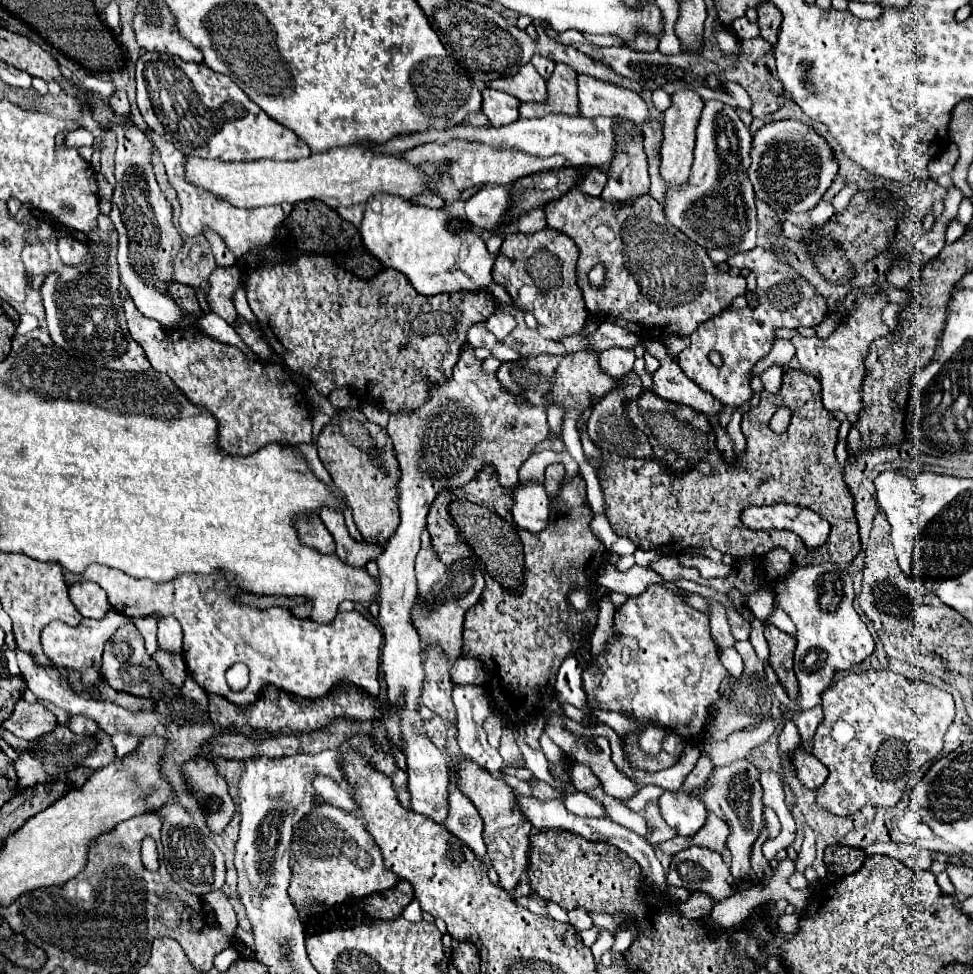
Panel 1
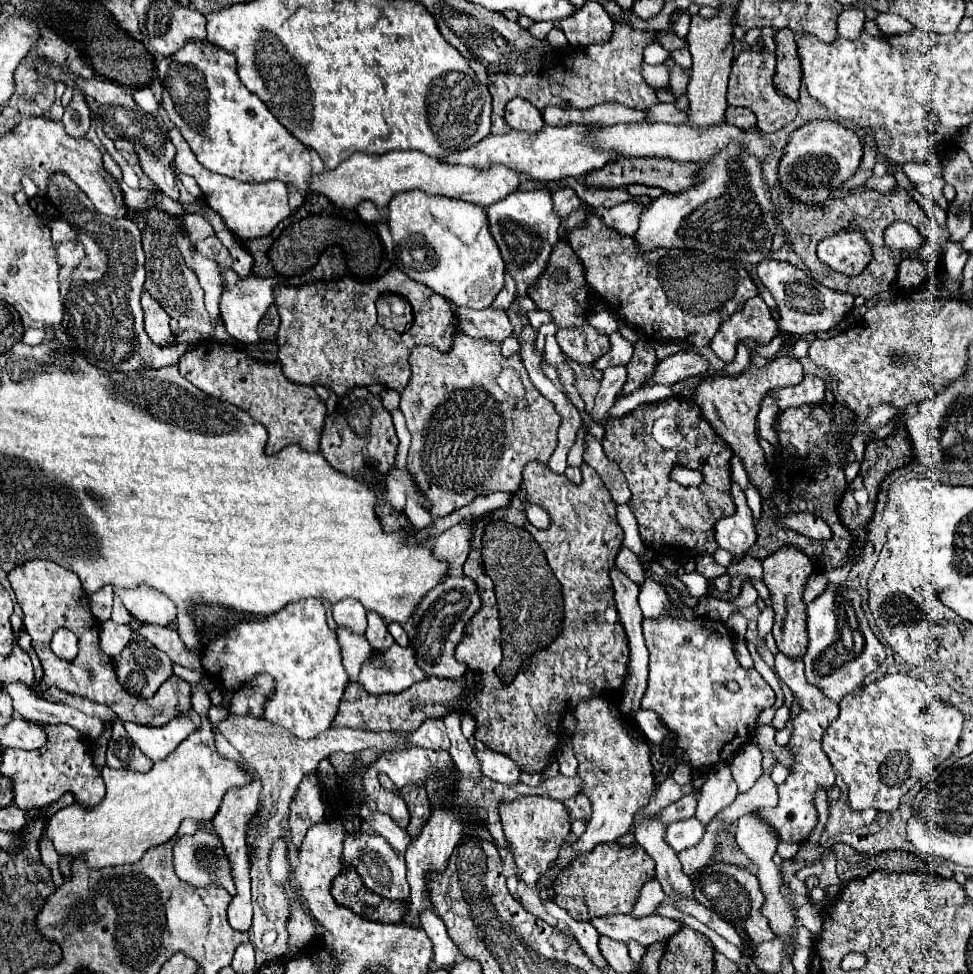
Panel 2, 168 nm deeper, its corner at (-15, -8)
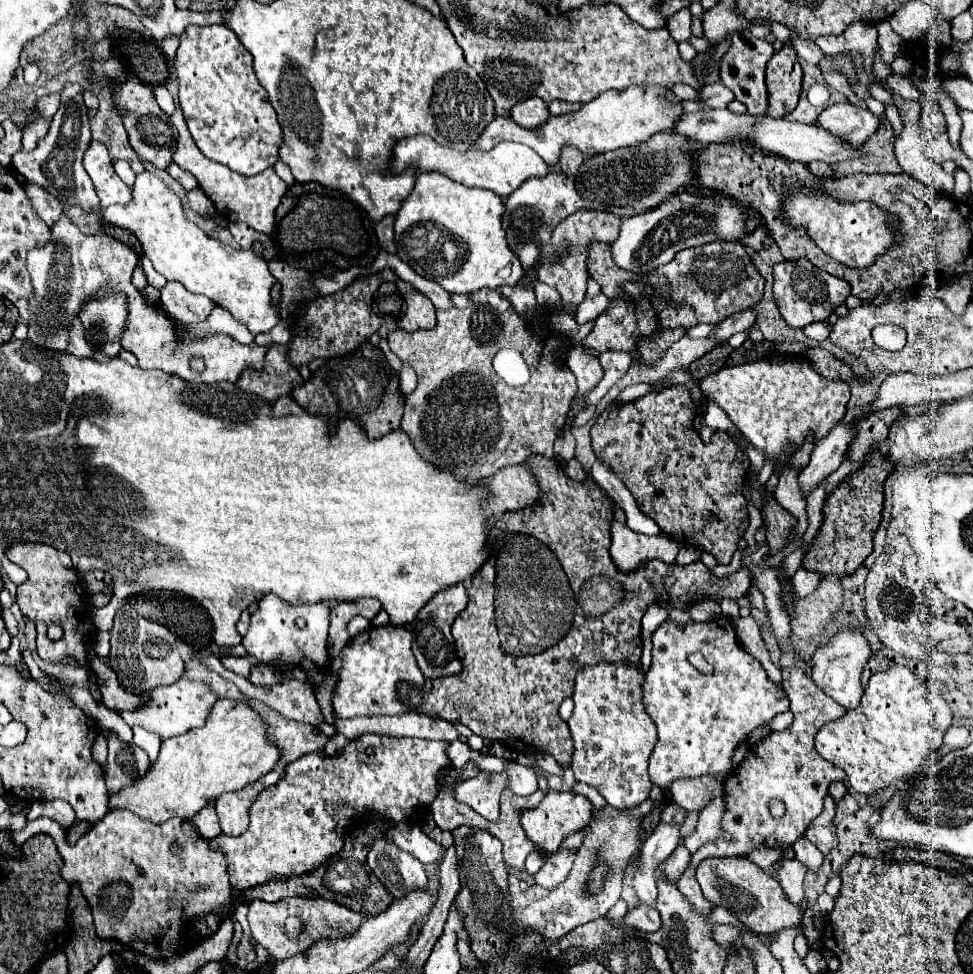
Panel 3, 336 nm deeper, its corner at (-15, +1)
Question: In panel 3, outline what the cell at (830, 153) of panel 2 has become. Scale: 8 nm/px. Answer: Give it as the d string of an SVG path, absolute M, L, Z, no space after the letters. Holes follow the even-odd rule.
M845 101L827 107L819 115L817 125L845 141L851 141L853 145L863 145L879 129L881 119L869 109L859 109Z

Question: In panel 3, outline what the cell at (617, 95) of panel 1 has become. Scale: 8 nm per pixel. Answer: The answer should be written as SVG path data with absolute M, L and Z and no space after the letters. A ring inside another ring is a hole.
M711 83L711 85L705 85L701 91L701 101L705 103L705 107L711 107L711 109L717 109L717 107L727 107L735 95L723 85L723 83Z

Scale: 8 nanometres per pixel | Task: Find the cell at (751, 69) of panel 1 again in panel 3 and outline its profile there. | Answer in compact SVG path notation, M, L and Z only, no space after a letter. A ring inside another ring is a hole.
M741 29L733 33L733 43L729 47L729 51L723 55L721 59L721 83L727 85L733 93L735 99L747 105L747 113L751 115L763 115L767 111L767 87L765 87L765 61L769 61L773 57L775 49L767 39L757 39L751 35L749 29Z

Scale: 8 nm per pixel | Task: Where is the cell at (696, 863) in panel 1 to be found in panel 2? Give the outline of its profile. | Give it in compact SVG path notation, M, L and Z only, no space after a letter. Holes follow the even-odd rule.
M715 862L705 866L699 876L693 880L693 888L695 888L695 900L699 900L703 906L715 910L719 914L719 918L733 922L733 926L741 926L745 928L745 932L749 934L751 942L761 944L761 942L769 942L775 940L775 934L767 922L767 918L763 918L759 914L759 908L763 904L763 894L759 890L759 880L755 878L753 872L739 868L735 864L727 864L727 862Z

